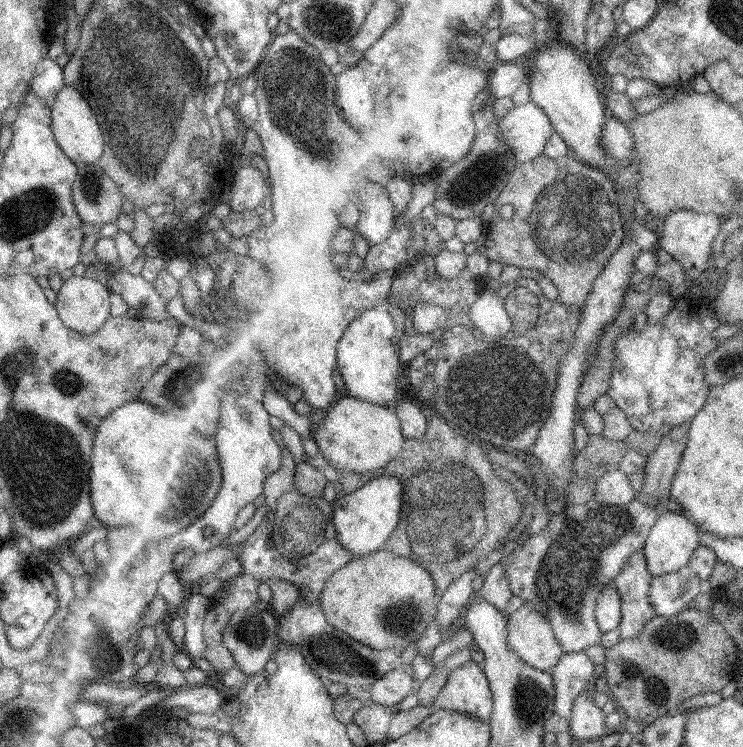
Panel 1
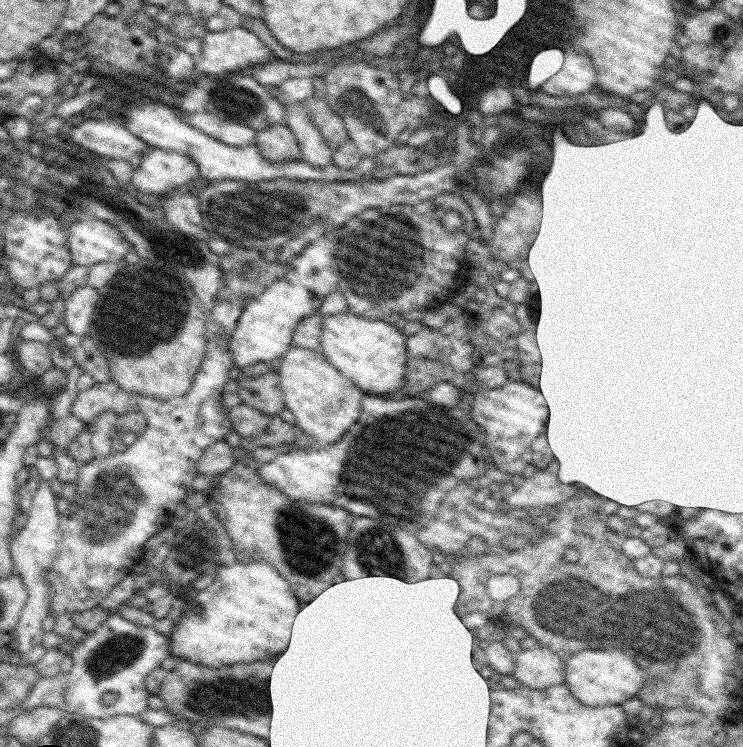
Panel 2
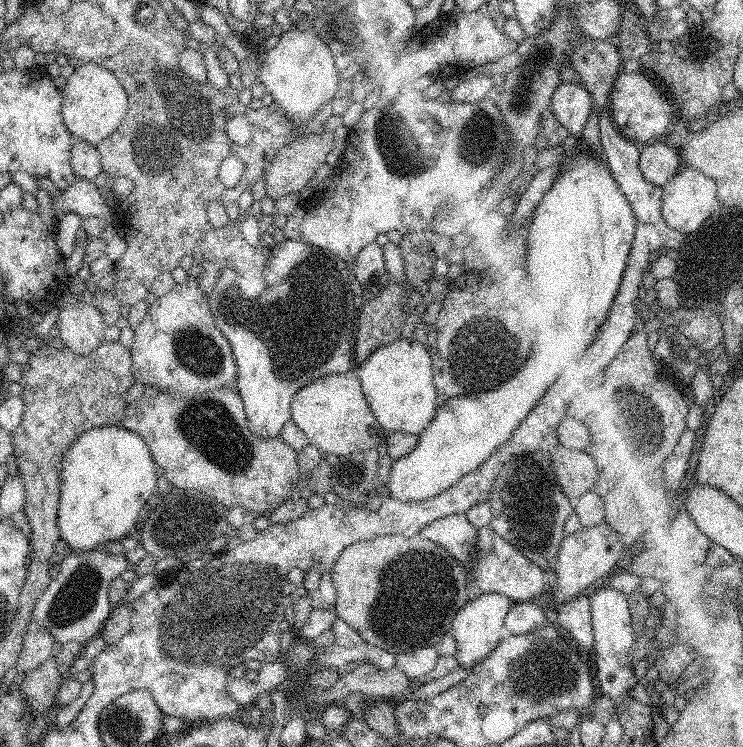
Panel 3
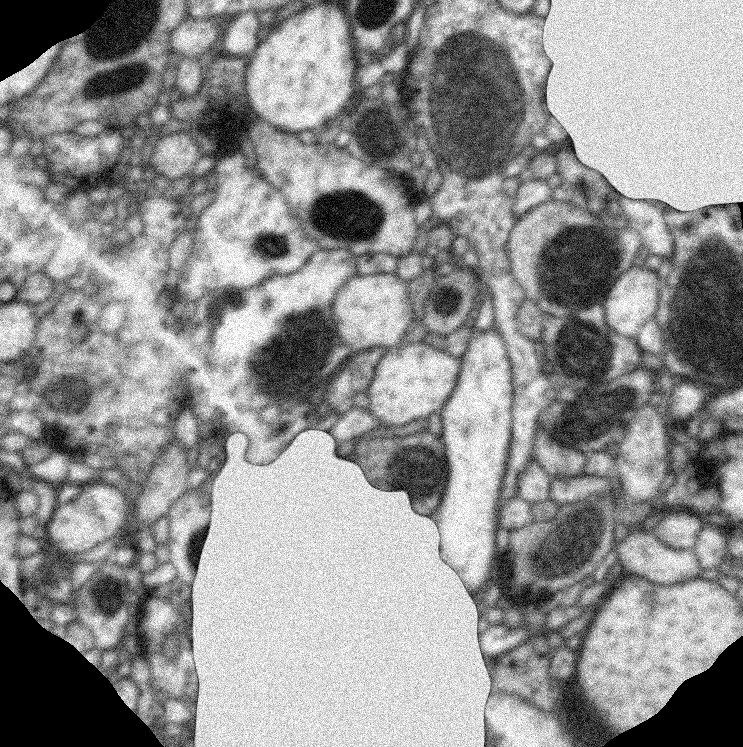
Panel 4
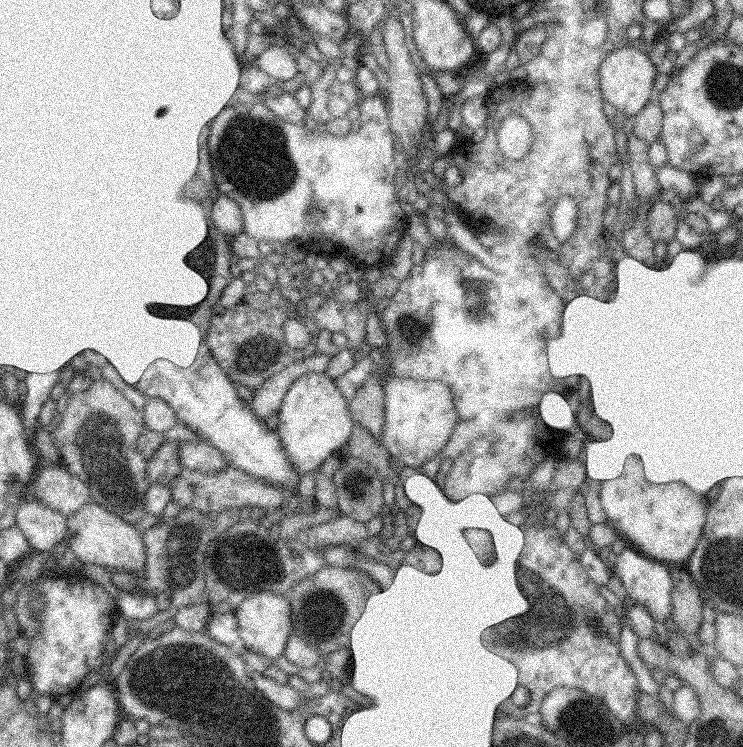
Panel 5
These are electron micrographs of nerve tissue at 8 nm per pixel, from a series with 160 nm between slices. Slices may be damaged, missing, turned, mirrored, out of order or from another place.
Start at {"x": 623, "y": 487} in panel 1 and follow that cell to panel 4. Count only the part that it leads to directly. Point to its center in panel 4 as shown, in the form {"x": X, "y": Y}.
{"x": 568, "y": 462}

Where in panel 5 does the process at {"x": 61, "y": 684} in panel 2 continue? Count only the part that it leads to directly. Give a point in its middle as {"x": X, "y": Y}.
{"x": 687, "y": 603}

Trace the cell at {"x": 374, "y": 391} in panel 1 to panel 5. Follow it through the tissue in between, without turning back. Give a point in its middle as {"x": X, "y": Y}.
{"x": 313, "y": 420}

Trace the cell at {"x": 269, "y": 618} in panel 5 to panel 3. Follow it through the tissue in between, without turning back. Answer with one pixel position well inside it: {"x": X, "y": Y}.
{"x": 477, "y": 630}

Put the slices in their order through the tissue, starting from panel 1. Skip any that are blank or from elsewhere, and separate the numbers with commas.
1, 2, 3, 4, 5

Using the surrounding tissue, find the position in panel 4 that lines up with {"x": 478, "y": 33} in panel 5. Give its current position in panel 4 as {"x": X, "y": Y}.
{"x": 33, "y": 504}

